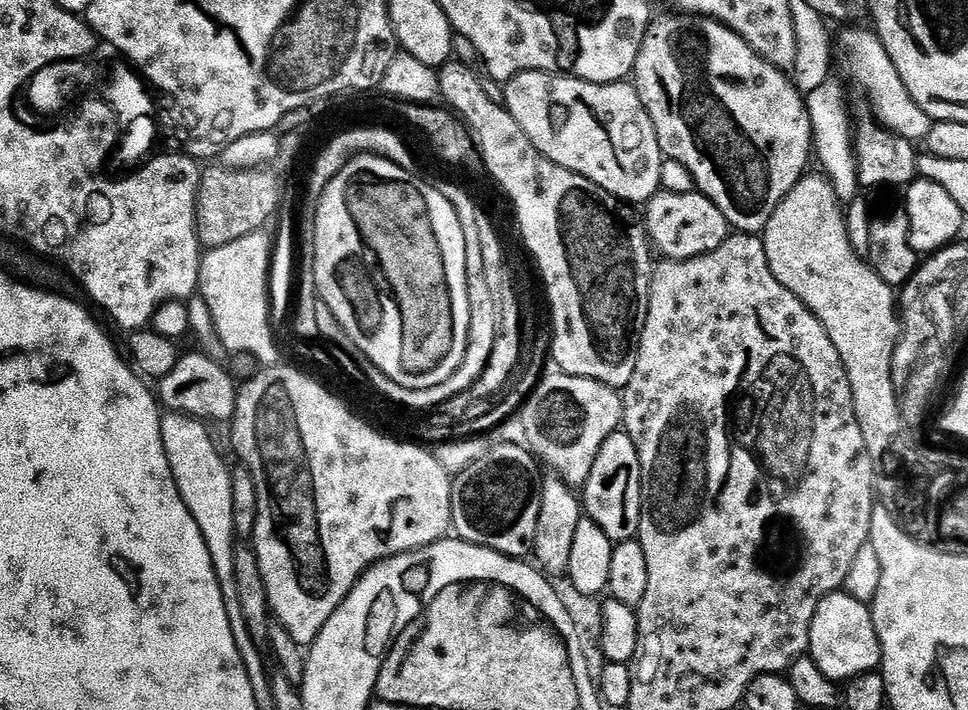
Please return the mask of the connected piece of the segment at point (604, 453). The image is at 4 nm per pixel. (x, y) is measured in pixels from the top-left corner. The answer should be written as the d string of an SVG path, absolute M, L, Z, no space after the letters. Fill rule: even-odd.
M618 430L602 442L602 450L598 450L598 458L594 458L590 478L582 485L582 508L613 542L631 540L639 533L640 463L634 442L627 432Z

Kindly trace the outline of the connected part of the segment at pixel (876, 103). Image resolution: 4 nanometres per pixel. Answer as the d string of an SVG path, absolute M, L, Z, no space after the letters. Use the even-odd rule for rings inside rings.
M844 30L840 36L840 44L848 55L848 68L852 76L864 87L872 108L876 111L875 119L883 127L887 128L893 136L909 142L927 141L928 132L931 130L933 120L922 110L922 106L915 104L902 86L902 78L898 78L898 70L894 70L894 62L890 62L890 54L882 46L880 37L868 32L856 32L860 30Z

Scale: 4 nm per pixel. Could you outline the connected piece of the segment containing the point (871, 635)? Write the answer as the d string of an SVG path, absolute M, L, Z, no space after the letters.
M844 590L824 596L810 622L808 652L818 670L833 682L847 682L877 671L880 668L880 643L874 630L871 607Z

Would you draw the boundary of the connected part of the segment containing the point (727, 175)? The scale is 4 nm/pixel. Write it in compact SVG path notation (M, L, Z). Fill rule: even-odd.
M671 14L653 19L648 25L644 41L640 44L636 67L634 69L634 87L640 95L642 106L647 110L652 123L652 129L656 132L656 145L667 159L674 162L682 162L686 170L690 170L692 183L703 196L710 198L718 210L728 220L733 229L744 234L763 233L768 220L772 217L772 210L788 195L788 191L805 175L810 160L812 145L812 128L808 120L808 112L805 108L805 97L793 87L791 79L781 69L773 67L763 60L737 32L732 32L726 25L719 24L716 20L709 20L707 16L690 16L687 14Z

